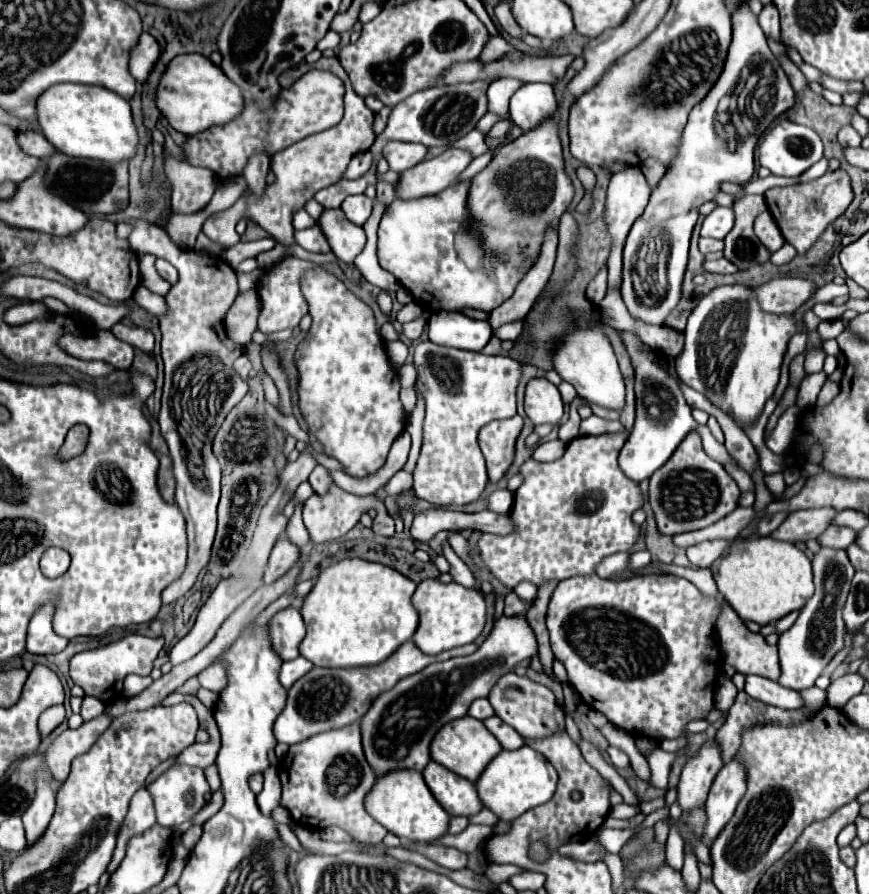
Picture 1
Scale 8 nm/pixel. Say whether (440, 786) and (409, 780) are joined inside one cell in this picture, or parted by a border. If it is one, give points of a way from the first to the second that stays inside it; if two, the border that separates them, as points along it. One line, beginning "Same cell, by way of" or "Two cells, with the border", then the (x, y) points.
Two cells, with the border (422, 772), (424, 781), (428, 784), (432, 795), (451, 816)

